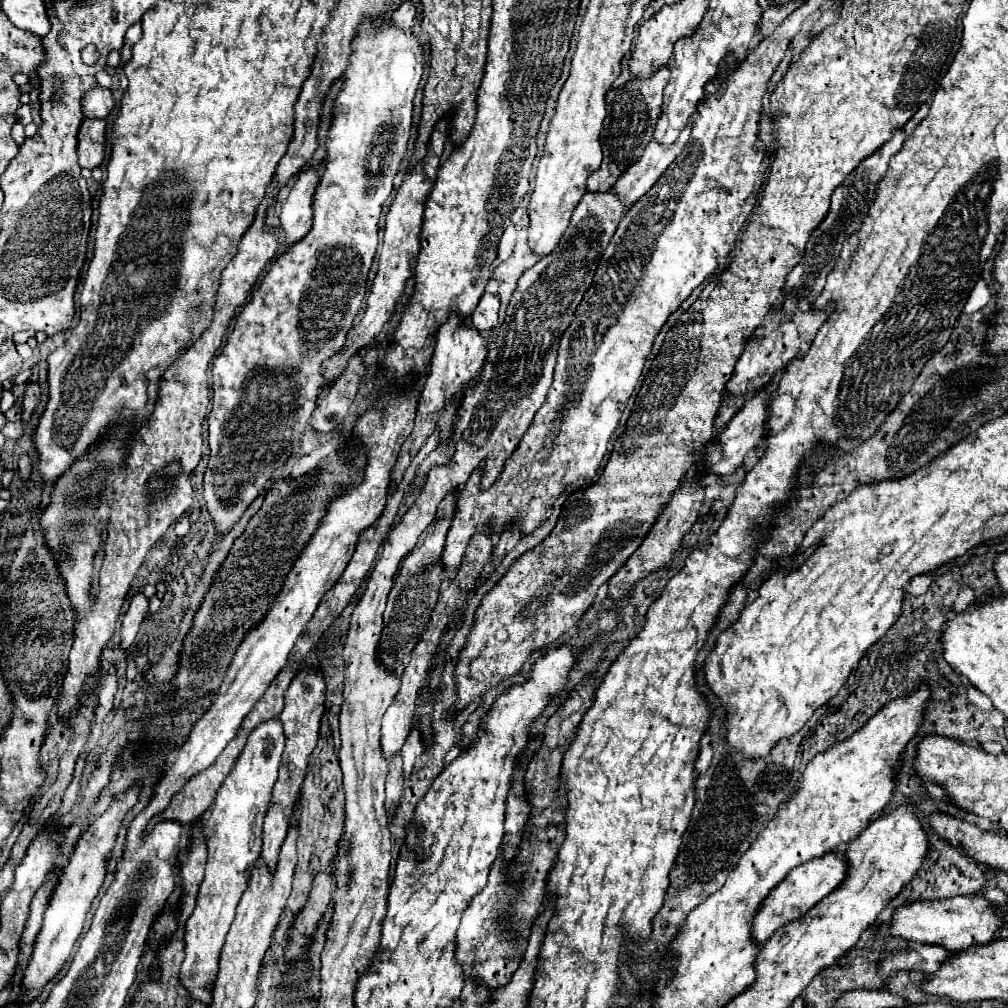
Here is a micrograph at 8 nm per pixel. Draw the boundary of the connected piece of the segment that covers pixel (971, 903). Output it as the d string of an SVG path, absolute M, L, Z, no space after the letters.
M955 896L943 900L917 900L907 906L901 906L893 912L891 934L907 942L935 944L951 952L965 950L973 944L987 944L993 940L997 928L1003 926L1003 918L995 914L991 904L985 898L975 896Z

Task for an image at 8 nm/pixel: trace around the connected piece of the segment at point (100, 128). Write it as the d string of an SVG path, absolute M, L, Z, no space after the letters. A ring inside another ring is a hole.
M85 118L83 126L79 128L79 166L81 168L95 168L103 162L105 154L105 120Z

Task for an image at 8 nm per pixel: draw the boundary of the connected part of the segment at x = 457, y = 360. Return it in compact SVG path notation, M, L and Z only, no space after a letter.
M451 314L449 320L437 330L437 346L435 346L435 352L431 358L431 372L425 378L425 386L423 386L423 392L419 398L415 428L401 448L403 458L405 458L405 454L409 454L413 458L419 452L419 448L423 446L423 442L427 440L427 436L439 428L439 446L418 467L415 488L423 482L423 478L427 476L433 466L447 465L450 462L455 451L455 446L451 444L455 410L457 410L455 400L459 400L463 396L463 390L467 386L471 386L475 382L475 378L481 374L485 358L487 358L487 344L481 338L481 334L475 330L471 320L463 318L459 314Z

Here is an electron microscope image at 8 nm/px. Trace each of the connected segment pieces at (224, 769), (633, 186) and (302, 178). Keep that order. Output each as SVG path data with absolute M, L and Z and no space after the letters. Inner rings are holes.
M235 754L219 756L211 768L203 770L203 774L197 774L193 780L185 782L179 794L175 794L175 798L167 806L165 818L179 820L181 824L191 824L195 818L205 814L213 806L213 796L217 788L223 784L225 774L231 770L235 758Z
M693 118L679 132L679 140L675 142L675 146L659 146L653 138L647 144L647 150L643 152L639 162L633 162L627 170L623 170L623 174L617 178L613 186L613 192L619 194L619 198L625 202L627 208L635 204L659 180L665 168L681 154L691 134L691 126L693 126Z
M303 170L299 174L299 180L291 188L287 200L281 206L281 228L285 232L287 244L299 242L309 230L311 230L311 202L313 202L313 192L319 184L319 176L315 170Z

